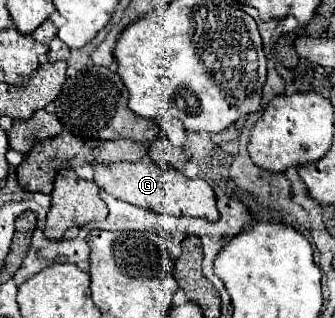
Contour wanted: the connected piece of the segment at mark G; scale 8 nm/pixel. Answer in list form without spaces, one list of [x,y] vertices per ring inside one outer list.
[[[116,162],[116,164],[96,164],[94,182],[110,196],[124,200],[128,204],[140,206],[144,210],[164,212],[170,216],[196,216],[208,222],[218,222],[220,214],[216,208],[216,196],[212,186],[202,178],[186,178],[180,170],[162,168],[152,162]]]

